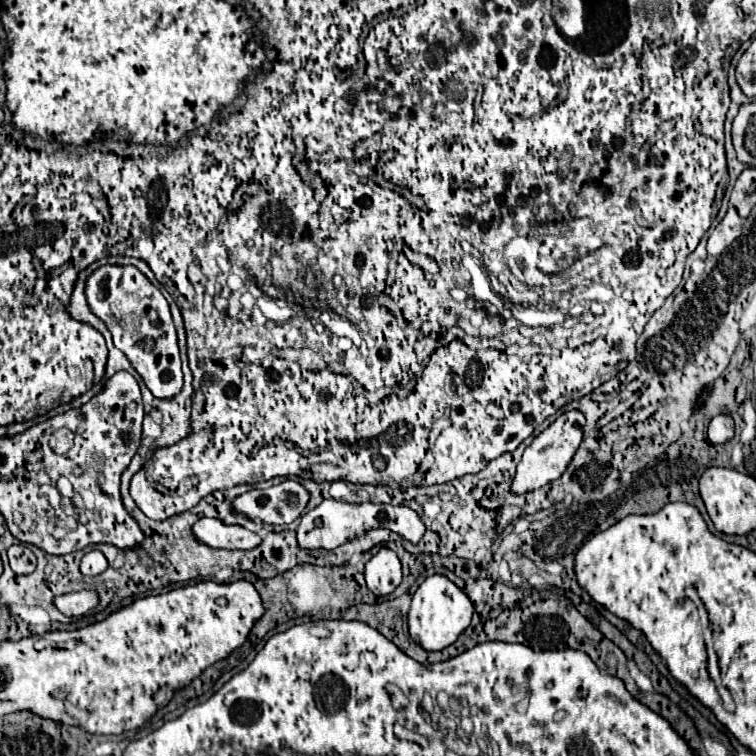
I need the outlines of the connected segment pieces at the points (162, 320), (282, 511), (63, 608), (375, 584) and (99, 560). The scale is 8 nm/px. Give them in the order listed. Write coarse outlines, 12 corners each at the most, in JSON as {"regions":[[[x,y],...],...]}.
{"regions":[[[133,266],[87,278],[107,324],[159,400],[181,392],[165,296]],[[285,480],[249,490],[231,506],[253,522],[295,522],[309,494]],[[95,590],[55,596],[67,618],[83,616],[99,604]],[[381,548],[365,564],[365,580],[375,596],[401,584],[401,562]],[[89,552],[79,568],[85,576],[97,576],[105,570],[105,556]]]}

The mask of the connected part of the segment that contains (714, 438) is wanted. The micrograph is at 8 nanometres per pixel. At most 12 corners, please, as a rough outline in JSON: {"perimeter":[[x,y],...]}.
{"perimeter":[[715,416],[709,424],[709,440],[723,444],[731,440],[731,416]]}

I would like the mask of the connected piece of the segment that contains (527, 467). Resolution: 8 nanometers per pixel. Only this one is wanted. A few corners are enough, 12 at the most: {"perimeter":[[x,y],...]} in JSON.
{"perimeter":[[563,412],[525,448],[511,492],[557,480],[581,444],[585,416]]}

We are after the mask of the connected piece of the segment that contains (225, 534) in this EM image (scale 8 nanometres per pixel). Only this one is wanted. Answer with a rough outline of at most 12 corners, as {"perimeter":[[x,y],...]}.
{"perimeter":[[215,518],[193,524],[193,538],[211,548],[253,550],[261,536]]}

